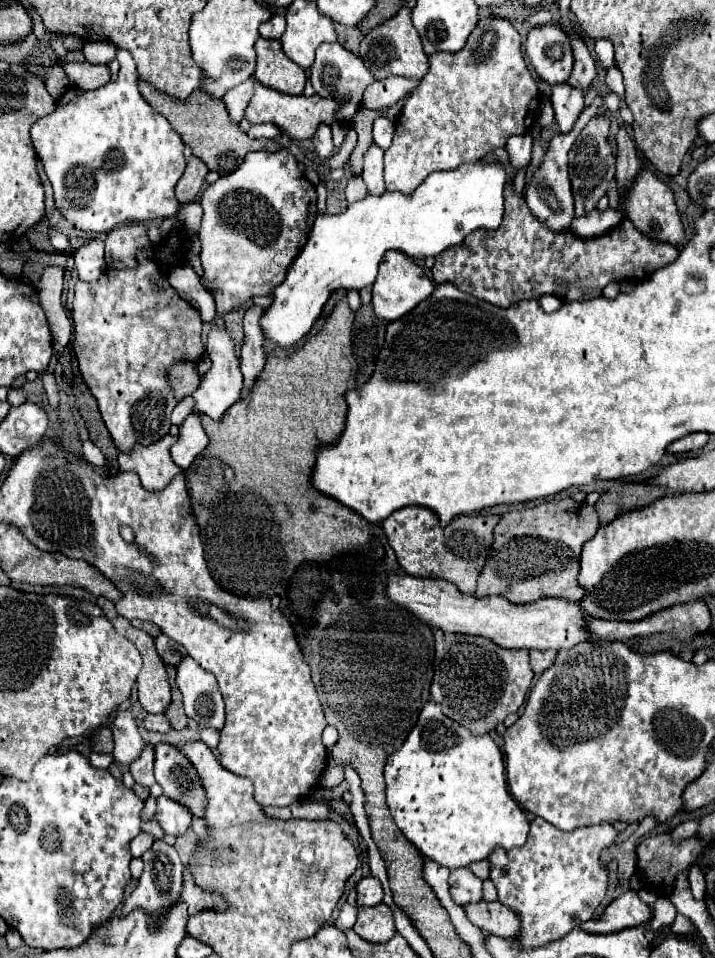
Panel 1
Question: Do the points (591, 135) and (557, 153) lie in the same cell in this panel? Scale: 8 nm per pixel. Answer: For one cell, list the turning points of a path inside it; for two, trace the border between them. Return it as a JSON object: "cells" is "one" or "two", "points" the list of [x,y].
{"cells":"two","points":[[574,218],[574,197],[568,170],[568,154],[575,139],[587,126],[587,123],[594,116],[600,114]]}

